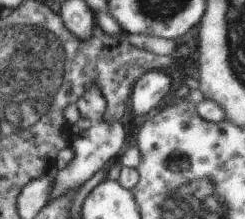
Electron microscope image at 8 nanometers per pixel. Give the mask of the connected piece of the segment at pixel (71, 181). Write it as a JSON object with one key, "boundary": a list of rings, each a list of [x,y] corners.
{"boundary":[[[103,119],[99,123],[92,124],[89,129],[82,130],[79,134],[70,137],[70,147],[74,151],[74,157],[64,169],[58,169],[53,183],[51,198],[61,197],[71,189],[79,189],[86,181],[89,181],[97,171],[101,171],[111,159],[117,157],[125,145],[125,129],[120,121],[107,121]]]}

